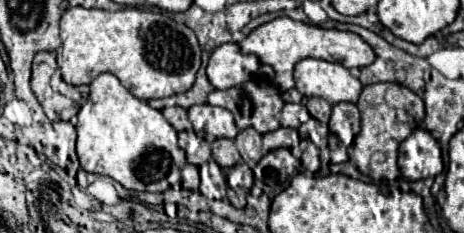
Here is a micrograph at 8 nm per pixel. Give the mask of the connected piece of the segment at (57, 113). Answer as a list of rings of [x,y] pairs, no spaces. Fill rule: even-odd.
[[[42,51],[32,63],[32,89],[50,121],[70,121],[88,99],[88,87],[64,83],[54,53]]]

